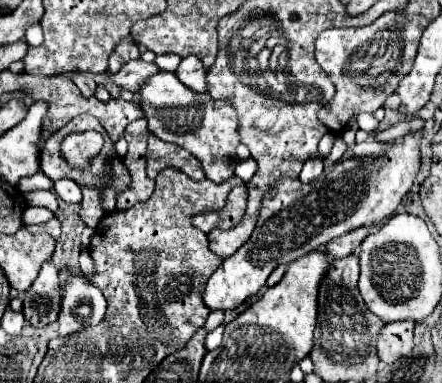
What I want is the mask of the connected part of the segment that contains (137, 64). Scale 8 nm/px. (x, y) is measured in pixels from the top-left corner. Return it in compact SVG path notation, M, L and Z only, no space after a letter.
M133 59L133 61L127 61L123 65L123 69L119 69L115 75L111 75L111 79L117 87L123 87L123 89L135 93L139 89L139 85L155 73L157 73L155 63L145 63L143 59Z

